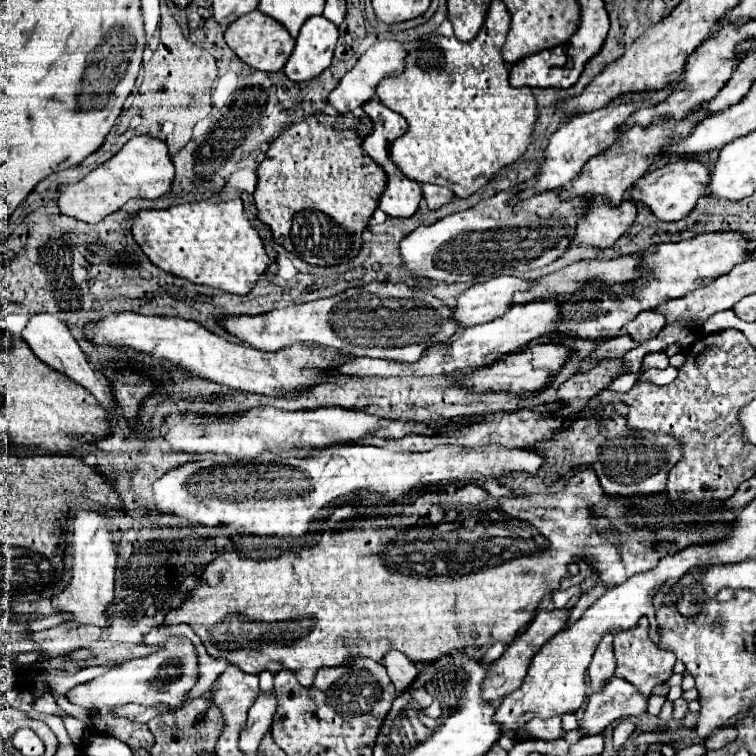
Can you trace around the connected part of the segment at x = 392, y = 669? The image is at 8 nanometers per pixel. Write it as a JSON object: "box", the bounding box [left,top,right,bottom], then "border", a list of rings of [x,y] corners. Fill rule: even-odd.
{"box":[382,650,420,694],"border":[[[398,650],[388,652],[384,656],[384,662],[382,664],[388,670],[388,676],[394,682],[398,694],[402,694],[418,678],[418,674],[420,674],[420,670],[404,654],[400,654]]]}

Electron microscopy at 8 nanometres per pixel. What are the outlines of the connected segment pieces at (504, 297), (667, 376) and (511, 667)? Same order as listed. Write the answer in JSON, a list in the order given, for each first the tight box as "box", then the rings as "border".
[{"box":[452,276,532,326],"border":[[[496,276],[482,284],[470,286],[466,292],[458,296],[458,306],[454,308],[452,318],[462,326],[476,326],[492,322],[510,310],[514,304],[512,296],[516,292],[524,292],[532,286],[530,280],[522,280],[516,276]]]},{"box":[642,366,678,384],"border":[[[668,366],[668,368],[664,368],[664,370],[648,370],[648,372],[644,372],[642,374],[642,382],[656,382],[656,384],[670,384],[670,382],[674,382],[674,378],[676,378],[676,374],[678,374],[678,370],[674,368],[674,366]]]},{"box":[482,610,568,704],"border":[[[540,610],[540,612],[536,614],[534,622],[506,648],[506,652],[504,652],[496,662],[492,662],[492,664],[488,666],[486,678],[484,678],[484,682],[482,682],[482,700],[494,704],[494,702],[502,700],[506,694],[514,692],[514,690],[522,684],[522,680],[524,680],[524,676],[526,676],[526,672],[528,672],[528,666],[530,666],[534,654],[536,654],[554,634],[558,634],[558,632],[564,628],[566,620],[568,620],[568,612],[566,612],[566,610],[552,610],[552,612]]]}]

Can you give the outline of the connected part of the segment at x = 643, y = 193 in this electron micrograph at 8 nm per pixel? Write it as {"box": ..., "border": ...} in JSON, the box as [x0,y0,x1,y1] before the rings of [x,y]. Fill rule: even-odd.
{"box":[632,158,710,222],"border":[[[682,158],[678,162],[668,162],[662,168],[648,172],[638,182],[634,182],[632,200],[646,204],[660,220],[676,222],[686,218],[694,210],[698,198],[706,194],[708,184],[710,184],[710,164],[700,162],[696,158]]]}

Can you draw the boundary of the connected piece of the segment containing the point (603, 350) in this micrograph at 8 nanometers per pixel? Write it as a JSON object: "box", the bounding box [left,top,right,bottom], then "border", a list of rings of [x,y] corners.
{"box":[582,334,634,370],"border":[[[622,334],[622,336],[616,336],[616,338],[610,338],[610,340],[604,340],[590,356],[590,360],[584,360],[582,362],[582,370],[590,370],[590,366],[596,366],[596,362],[602,362],[602,360],[610,360],[610,358],[622,358],[622,354],[626,354],[628,350],[632,350],[634,346],[634,340],[628,336],[628,334]]]}

